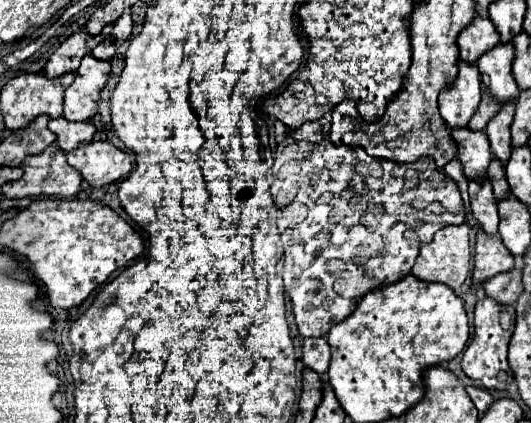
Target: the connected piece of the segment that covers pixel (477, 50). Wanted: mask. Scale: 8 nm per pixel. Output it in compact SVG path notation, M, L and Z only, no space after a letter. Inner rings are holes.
M475 16L475 20L471 20L467 28L463 28L461 34L457 36L459 56L463 62L469 62L469 64L475 64L475 60L483 52L491 50L497 44L499 44L499 32L495 30L489 18Z

